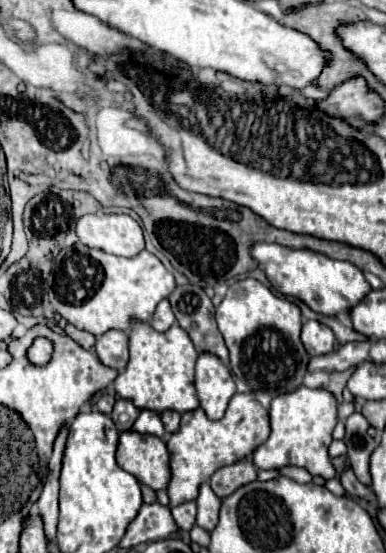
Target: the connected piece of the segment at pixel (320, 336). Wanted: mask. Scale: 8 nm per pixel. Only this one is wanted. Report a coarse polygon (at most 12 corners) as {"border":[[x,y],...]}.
{"border":[[316,320],[302,326],[310,356],[334,350],[334,332]]}

